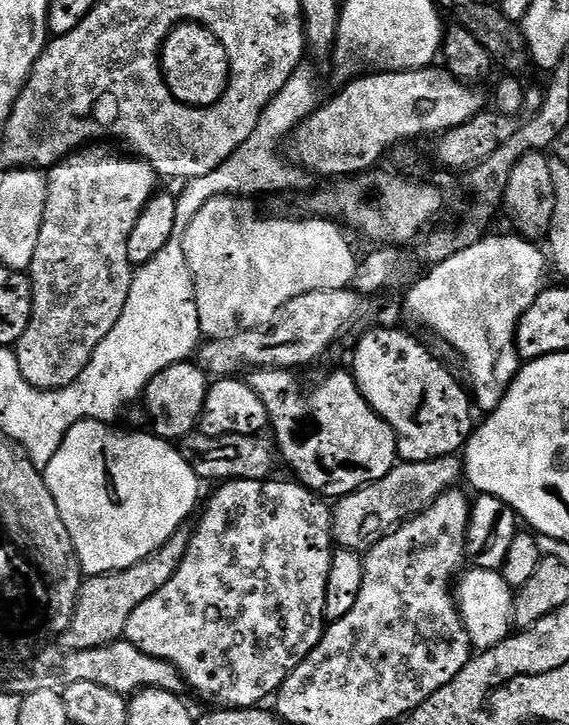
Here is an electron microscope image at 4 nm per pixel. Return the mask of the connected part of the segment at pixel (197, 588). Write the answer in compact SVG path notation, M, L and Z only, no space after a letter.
M269 478L267 480L229 480L221 483L220 488L208 500L208 505L199 513L200 521L196 524L196 533L191 533L188 549L182 558L182 562L178 566L178 570L174 574L174 578L170 578L170 582L166 582L166 586L162 586L162 590L158 590L158 594L154 594L150 598L146 598L146 602L142 602L142 606L138 606L138 610L134 610L130 614L130 622L126 622L126 630L124 631L123 639L129 640L134 646L138 646L138 650L142 650L142 654L150 654L159 660L165 660L173 664L178 671L180 677L184 679L185 685L189 689L193 688L200 696L205 696L208 700L213 700L213 705L220 708L255 708L265 703L264 699L275 697L276 693L280 691L281 686L286 682L286 678L298 665L305 660L311 652L318 646L318 642L324 637L324 629L326 627L326 617L324 611L326 610L326 578L330 578L330 562L332 561L332 554L334 551L334 541L332 538L332 508L329 507L321 497L316 493L311 492L299 482L288 480L276 480L277 478Z

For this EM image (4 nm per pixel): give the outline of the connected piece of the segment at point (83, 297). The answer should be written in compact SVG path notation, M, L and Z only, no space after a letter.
M85 147L81 151L73 152L66 159L59 160L53 168L47 169L46 172L48 177L46 214L42 214L42 230L38 233L38 246L34 249L34 262L30 269L32 317L30 326L26 326L26 334L22 334L20 341L14 345L14 351L18 358L18 370L22 370L22 378L26 378L26 382L30 382L30 386L41 388L44 392L53 392L59 388L70 386L70 382L74 382L74 378L78 378L78 374L82 374L82 370L86 370L86 366L90 362L94 350L102 342L102 338L106 338L106 334L110 334L110 330L114 330L114 322L118 322L118 318L122 318L122 310L126 306L126 298L130 294L134 275L134 266L130 262L128 253L130 234L134 234L134 226L138 226L138 218L142 218L142 214L148 209L158 191L158 185L156 185L158 174L145 160L133 158L128 154L115 156L108 148L111 147Z

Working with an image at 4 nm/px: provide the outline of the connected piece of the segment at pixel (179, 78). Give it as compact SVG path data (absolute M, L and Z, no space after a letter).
M185 22L177 24L172 29L171 34L164 40L164 47L160 49L158 57L158 68L164 71L163 87L170 90L170 94L178 102L188 104L192 108L208 108L216 104L224 96L224 91L228 88L228 55L218 42L218 38L203 24L193 24Z

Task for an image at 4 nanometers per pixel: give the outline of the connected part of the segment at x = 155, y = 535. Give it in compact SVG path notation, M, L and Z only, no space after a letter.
M97 420L78 422L66 434L62 446L58 446L58 454L54 454L54 458L50 458L50 462L42 470L46 486L50 490L50 494L53 495L55 505L58 506L58 514L65 522L66 529L70 532L70 539L74 544L77 560L85 577L105 576L107 572L121 572L138 562L142 562L147 556L154 555L175 532L181 531L185 527L184 519L192 511L194 511L193 513L197 511L196 499L199 498L200 487L202 487L200 477L194 474L194 470L190 470L186 458L182 458L179 447L175 443L162 440L148 430L145 430L145 432L115 432L114 429L115 427Z

